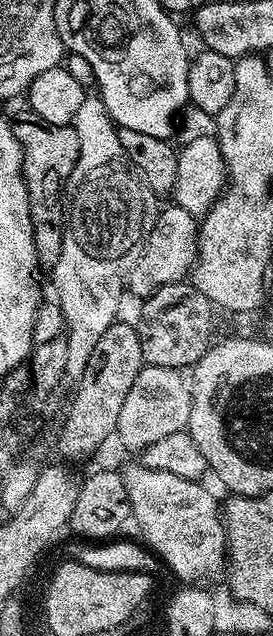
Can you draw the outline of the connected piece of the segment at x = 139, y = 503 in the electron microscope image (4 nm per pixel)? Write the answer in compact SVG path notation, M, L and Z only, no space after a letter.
M135 462L121 472L122 481L131 504L131 518L136 522L144 545L159 557L165 568L169 568L182 583L201 582L205 576L219 575L226 565L227 535L223 526L221 506L218 499L203 490L198 481L180 478L177 474L149 470Z

